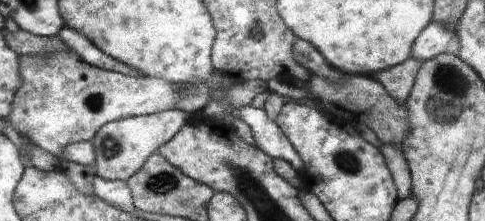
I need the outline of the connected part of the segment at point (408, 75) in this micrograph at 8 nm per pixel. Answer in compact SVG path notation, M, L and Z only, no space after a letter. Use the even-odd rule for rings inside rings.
M412 56L394 67L377 71L370 77L383 84L396 101L404 104L405 99L410 95L421 65L422 62Z

